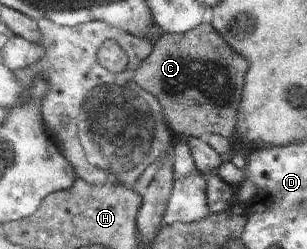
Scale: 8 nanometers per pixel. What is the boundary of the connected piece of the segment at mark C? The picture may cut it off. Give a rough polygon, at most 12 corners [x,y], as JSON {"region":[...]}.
{"region":[[210,19],[134,80],[175,136],[236,136],[248,59]]}

